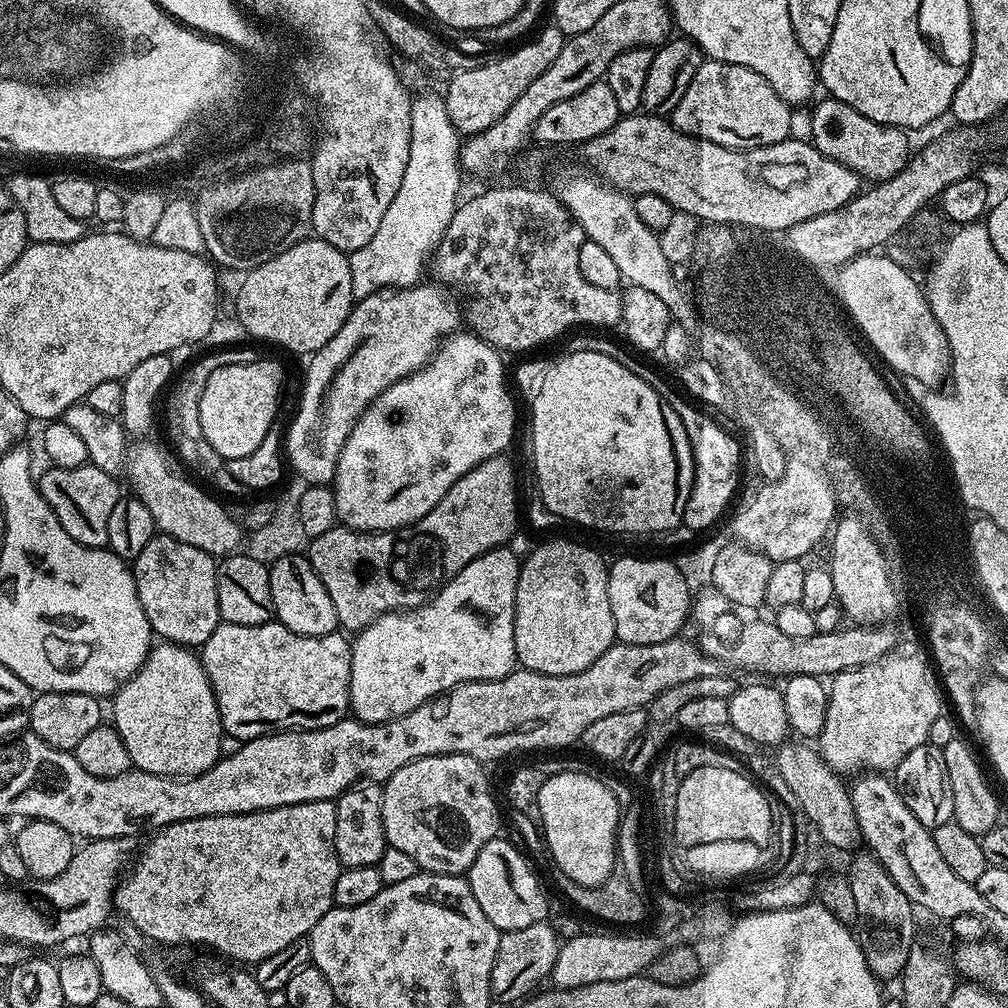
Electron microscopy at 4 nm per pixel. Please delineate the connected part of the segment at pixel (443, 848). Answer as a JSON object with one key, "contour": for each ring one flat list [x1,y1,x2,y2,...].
{"contour":[[442,754,418,758,385,780,382,787,382,826,388,839,388,847,402,850,414,858,421,872,433,872,443,876,464,876,468,867,478,858,478,850,486,842,497,839,496,827,500,824,500,812,496,800,488,789,485,765,466,754]]}

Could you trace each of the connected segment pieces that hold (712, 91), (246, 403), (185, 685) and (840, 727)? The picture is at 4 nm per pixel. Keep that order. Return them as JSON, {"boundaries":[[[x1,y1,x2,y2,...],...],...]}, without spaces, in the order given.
{"boundaries":[[[705,59,704,64,698,66,698,74,694,74,690,86,686,86,686,94,682,94,682,102,674,106,670,114,670,122,678,131,709,140,718,146,757,148,789,139,792,112,793,109,773,90,770,82,762,78,762,74,754,74,754,70,746,66]],[[268,358,214,370,206,382,206,390,202,390,200,407,206,442,210,442,210,446,214,446,214,450,227,461,252,453,277,423,276,411,280,408,280,387,283,384,284,372,279,362]],[[153,643,143,667,127,683,116,689,110,703,111,723,126,746,126,754,130,754,133,769,159,776,183,778,202,774,221,759,219,740,225,731,218,714,218,702,214,698,204,664,193,649,182,644]],[[901,639,882,658,849,672,839,672,831,677,827,689,828,705,824,725,818,737,818,751,822,759,837,774,888,774,910,754,910,750,928,744,930,726,942,715,942,688,937,673,930,663,929,653,923,643]]]}

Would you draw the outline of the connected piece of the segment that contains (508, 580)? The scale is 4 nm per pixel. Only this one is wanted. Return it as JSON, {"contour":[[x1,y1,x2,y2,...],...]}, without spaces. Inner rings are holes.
{"contour":[[501,546,492,548,486,554,474,558,463,570,453,576,443,588,437,591,428,603,420,608,413,608,402,612,387,612,384,616,377,616,376,621,366,626,362,631,355,633,351,641,352,657,350,658,350,698,348,706,351,715,362,724,381,724,387,720,398,718,402,714,410,714,418,706,422,706,435,696,443,696,459,684,468,684,471,680,497,680,508,676,517,667,516,647,514,646,514,614,516,613,516,591,518,590,518,578,520,577,521,557,511,552,511,547]]}

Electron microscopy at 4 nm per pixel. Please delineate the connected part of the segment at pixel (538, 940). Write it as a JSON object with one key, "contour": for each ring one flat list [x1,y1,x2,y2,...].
{"contour":[[548,922,503,933,498,942,498,954,494,958,494,970,490,974,493,1001,512,1004,515,1000,523,1001,529,994,535,993,543,985,540,983,551,977,560,945,561,941,556,940,556,932]]}

